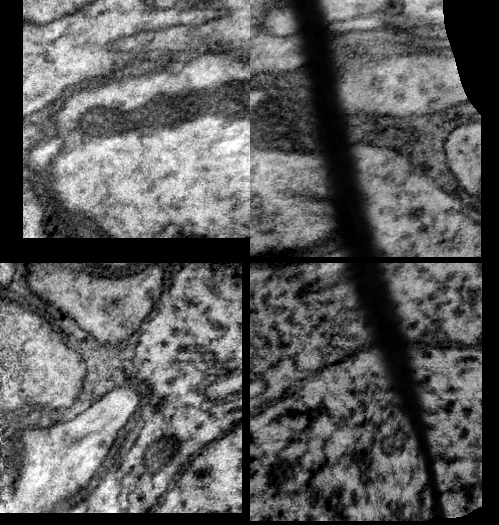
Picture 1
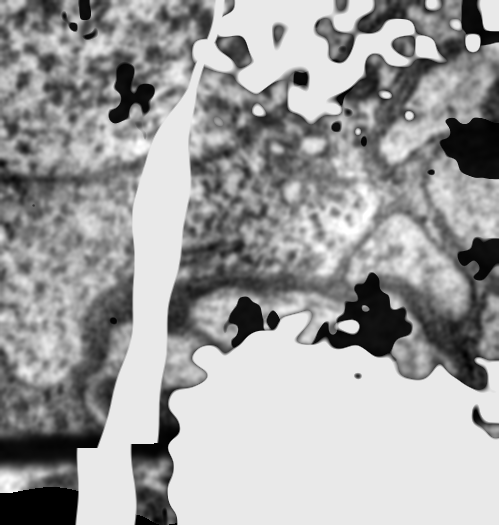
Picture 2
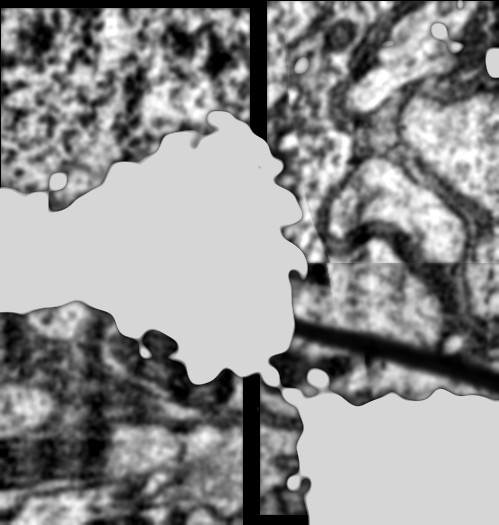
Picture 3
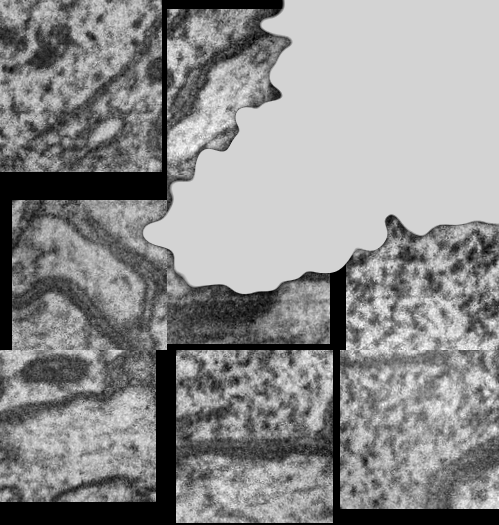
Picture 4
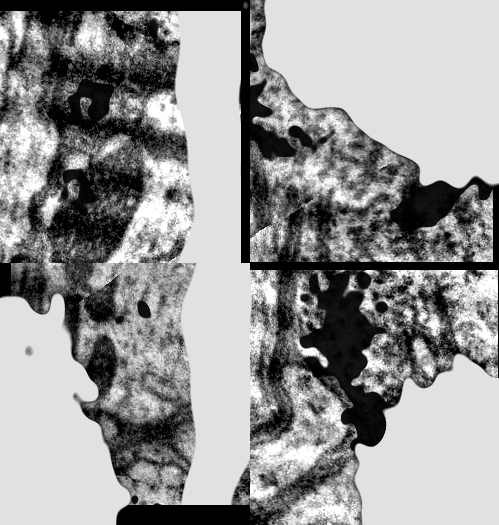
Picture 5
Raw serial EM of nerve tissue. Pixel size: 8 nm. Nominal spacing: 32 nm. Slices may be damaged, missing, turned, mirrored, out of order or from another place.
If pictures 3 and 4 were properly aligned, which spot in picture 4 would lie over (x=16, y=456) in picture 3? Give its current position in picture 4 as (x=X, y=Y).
(x=190, y=314)

